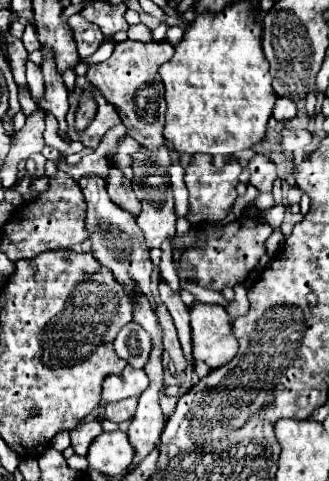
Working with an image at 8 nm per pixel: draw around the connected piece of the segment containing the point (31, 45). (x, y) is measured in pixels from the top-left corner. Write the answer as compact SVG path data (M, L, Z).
M28 24L26 25L25 31L22 35L22 43L24 43L24 47L26 47L28 53L32 53L32 51L41 48L41 43L37 38L36 30L30 29L30 25Z

